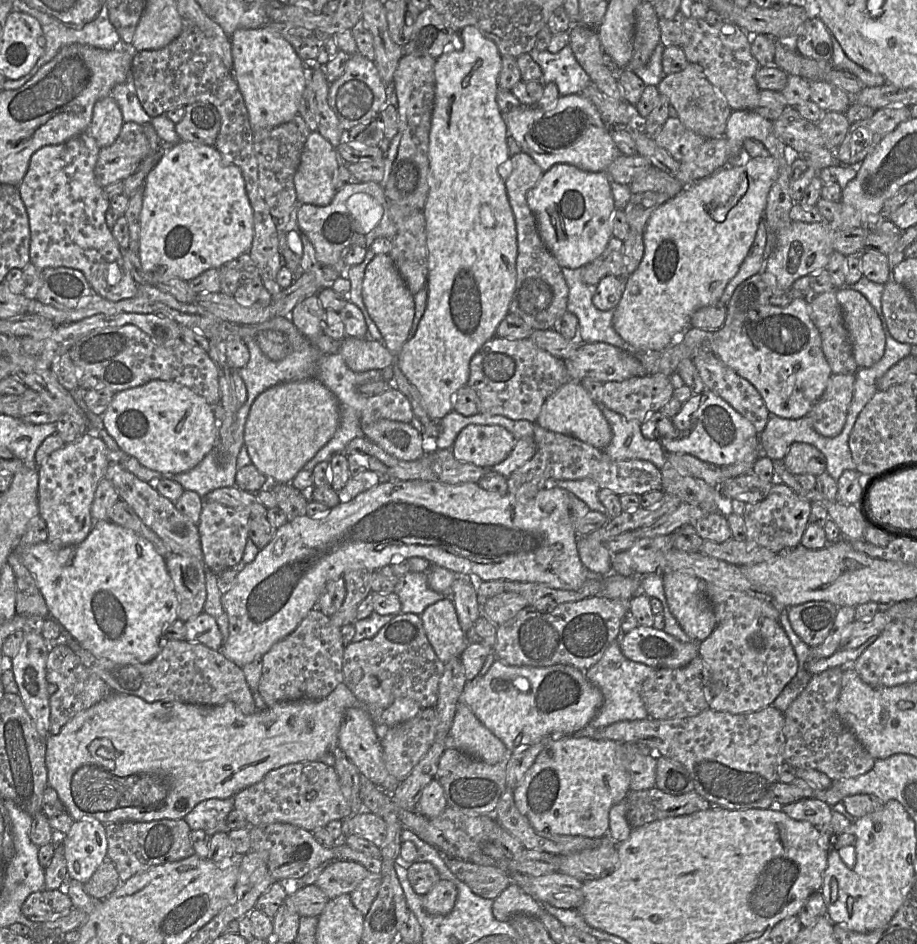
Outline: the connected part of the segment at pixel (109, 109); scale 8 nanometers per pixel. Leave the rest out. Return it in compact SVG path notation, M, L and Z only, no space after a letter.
M108 95L95 103L87 131L98 146L103 148L115 142L123 124L122 112L117 102Z

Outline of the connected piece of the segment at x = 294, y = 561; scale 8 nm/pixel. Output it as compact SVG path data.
M383 480L377 486L370 488L348 502L340 503L331 508L322 518L313 518L308 515L300 516L292 521L286 522L276 530L271 542L261 549L255 559L249 564L242 564L235 582L228 591L224 591L221 602L229 620L229 636L222 645L222 654L239 667L262 658L271 647L280 640L291 634L316 607L316 604L324 591L326 585L351 570L366 569L369 572L378 571L387 565L394 565L403 559L420 557L428 560L432 566L439 566L456 574L470 576L476 581L519 581L528 583L542 583L551 588L567 591L579 590L591 577L590 572L582 564L577 550L578 534L572 523L572 515L569 510L570 492L558 487L555 483L548 484L541 489L534 497L517 497L509 492L500 494L488 491L480 487L478 483L465 482L458 484L443 483L434 481L401 481Z

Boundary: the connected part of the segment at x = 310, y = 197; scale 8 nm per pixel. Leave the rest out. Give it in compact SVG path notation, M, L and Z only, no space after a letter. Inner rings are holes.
M318 131L310 132L294 176L297 202L326 206L333 200L341 159Z

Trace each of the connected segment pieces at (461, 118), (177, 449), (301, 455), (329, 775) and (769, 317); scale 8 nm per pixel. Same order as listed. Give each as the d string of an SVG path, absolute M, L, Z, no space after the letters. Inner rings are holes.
M466 26L459 31L461 40L461 49L454 50L448 48L440 57L436 59L434 66L435 75L435 100L431 119L431 128L429 134L429 173L428 184L429 193L423 208L425 217L426 248L427 248L427 303L424 314L418 324L415 334L409 338L403 345L397 358L388 350L386 345L365 338L346 337L341 341L339 353L343 356L347 366L354 372L365 372L369 370L383 370L396 361L401 371L409 381L417 388L421 395L422 405L429 417L439 422L448 413L453 411L453 399L458 389L467 386L470 375L470 362L473 356L483 346L484 343L496 336L496 330L500 322L509 313L509 306L515 292L517 281L516 261L518 256L518 242L515 216L510 205L506 181L510 176L510 156L507 144L508 128L504 120L498 102L498 77L502 67L502 56L496 44L488 39L477 27Z
M160 379L151 380L144 385L117 392L108 409L103 414L103 421L106 430L116 440L122 450L135 457L143 466L151 470L159 471L162 474L184 473L196 467L214 448L215 440L219 432L219 425L221 425L221 421L218 421L215 417L213 405L208 403L203 396L197 394L187 386L184 386L180 383Z
M316 378L280 383L254 401L244 430L253 465L272 483L292 483L294 477L325 446L340 422L336 396Z
M319 761L287 764L272 770L261 781L240 790L232 798L234 808L244 814L251 827L286 823L314 832L333 820L342 821L351 815L335 768Z
M804 297L794 299L785 307L765 305L757 309L737 314L733 316L732 319L727 315L724 325L718 330L718 339L713 341L713 354L739 376L748 380L757 389L771 414L775 414L776 416L785 419L799 419L806 416L825 391L827 383L833 375L822 350L820 334L810 316L809 301Z

